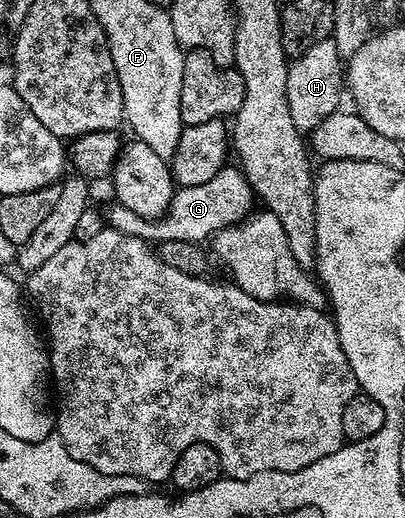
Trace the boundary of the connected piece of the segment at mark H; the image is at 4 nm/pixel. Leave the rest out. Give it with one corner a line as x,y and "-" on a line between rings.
332,38
315,43
315,46
309,47
301,57
294,58
290,62
287,75
287,103
288,109
291,111
292,121
295,123
297,129
302,133
310,133
321,121
336,112
342,104
340,103
341,93
343,97
344,89
345,65

